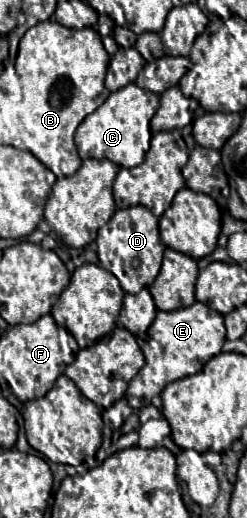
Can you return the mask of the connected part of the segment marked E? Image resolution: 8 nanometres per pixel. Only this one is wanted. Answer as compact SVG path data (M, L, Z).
M195 301L185 309L159 311L149 331L143 337L139 337L137 343L145 355L145 365L131 379L129 389L125 393L125 399L133 409L151 405L151 399L157 397L165 389L165 385L201 371L201 367L213 355L221 353L221 347L225 343L223 317L199 301Z

